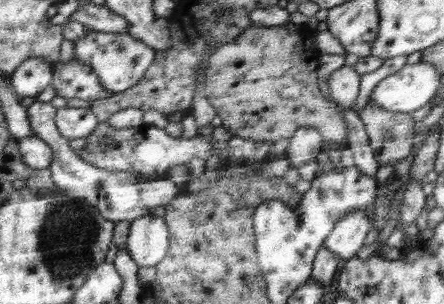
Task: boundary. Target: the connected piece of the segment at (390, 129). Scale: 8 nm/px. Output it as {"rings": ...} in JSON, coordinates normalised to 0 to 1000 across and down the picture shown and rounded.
{"rings":[[[827,339],[806,372],[854,543],[887,543],[928,497],[935,398],[926,372],[896,372]]]}

